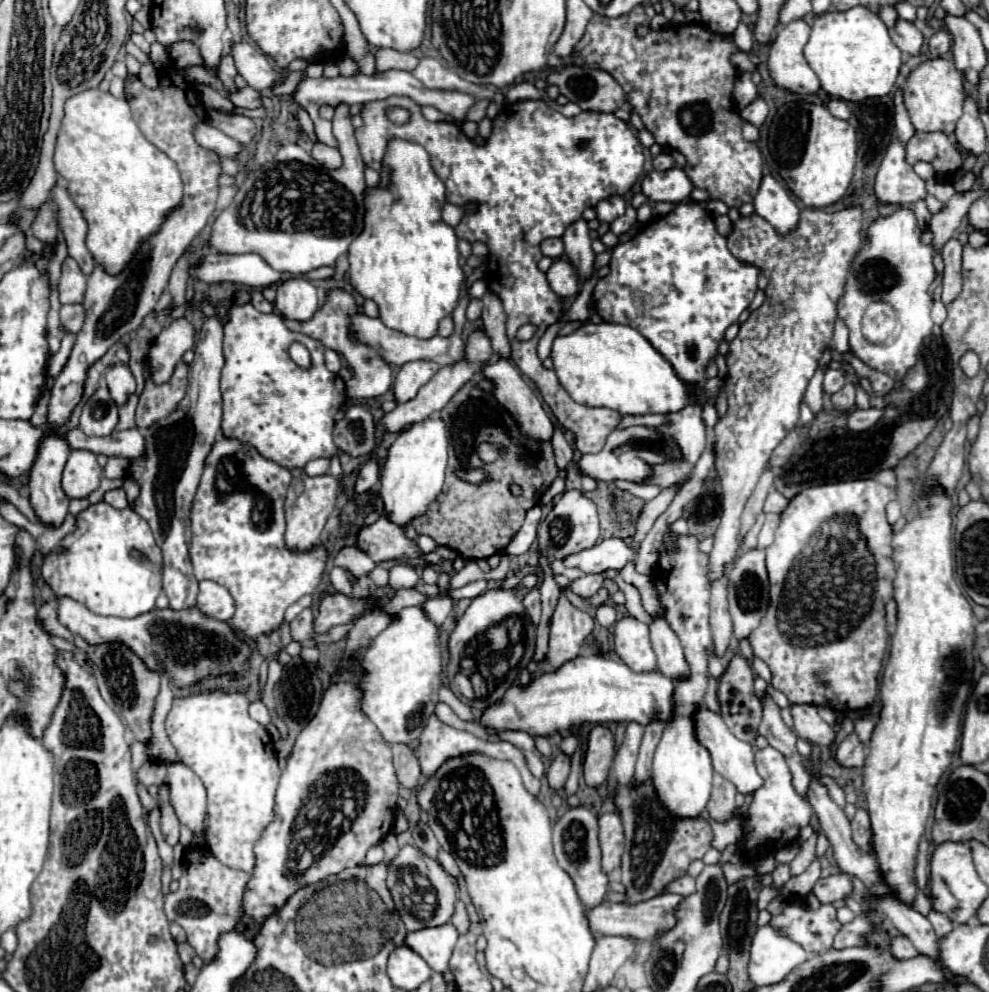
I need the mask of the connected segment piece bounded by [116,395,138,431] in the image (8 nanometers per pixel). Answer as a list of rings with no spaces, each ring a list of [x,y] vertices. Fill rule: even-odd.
[[[132,395],[132,399],[120,407],[120,423],[118,423],[118,431],[124,431],[124,429],[134,429],[134,411],[136,411],[136,403],[138,403],[138,397]]]

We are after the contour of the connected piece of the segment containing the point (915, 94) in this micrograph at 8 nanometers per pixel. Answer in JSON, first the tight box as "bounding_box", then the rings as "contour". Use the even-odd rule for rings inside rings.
{"bounding_box":[904,59,966,135],"contour":[[[930,59],[920,63],[906,79],[904,83],[904,105],[908,109],[910,121],[916,127],[916,131],[932,133],[940,131],[944,135],[954,133],[956,121],[962,117],[966,91],[964,91],[964,77],[954,67],[952,59]]]}

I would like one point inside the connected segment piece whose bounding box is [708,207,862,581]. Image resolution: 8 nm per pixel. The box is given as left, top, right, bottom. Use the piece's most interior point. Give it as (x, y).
(770, 361)

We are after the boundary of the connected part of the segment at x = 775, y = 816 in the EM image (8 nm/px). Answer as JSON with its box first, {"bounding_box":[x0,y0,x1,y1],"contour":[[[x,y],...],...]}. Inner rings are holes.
{"bounding_box":[742,747,814,853],"contour":[[[774,747],[756,751],[755,765],[760,777],[764,779],[764,785],[758,791],[754,791],[754,799],[748,807],[748,819],[742,823],[742,831],[744,831],[742,847],[748,853],[756,853],[760,849],[760,837],[768,837],[778,845],[790,845],[798,837],[800,829],[806,827],[814,815],[814,809],[808,803],[808,799],[796,793],[792,785],[790,767],[780,751],[776,751]]]}

